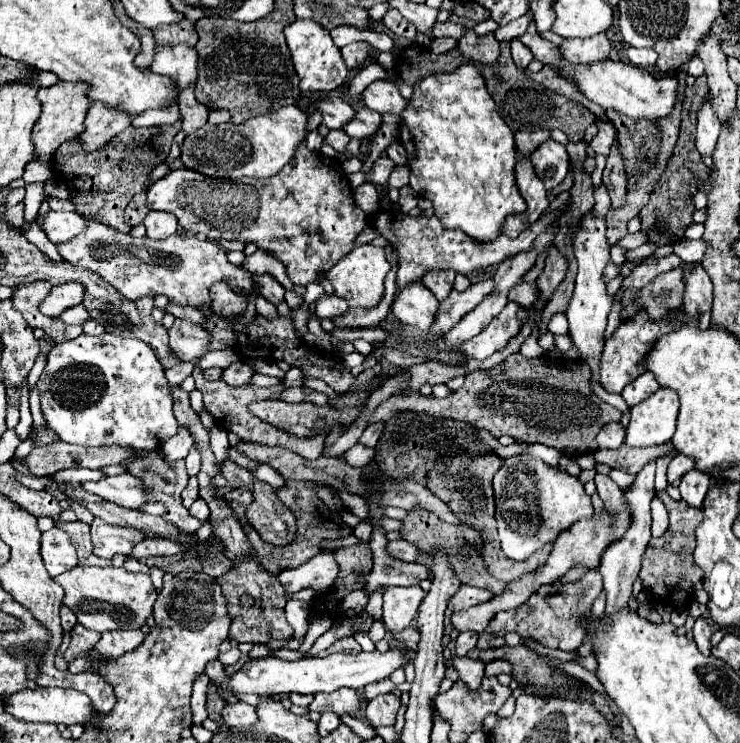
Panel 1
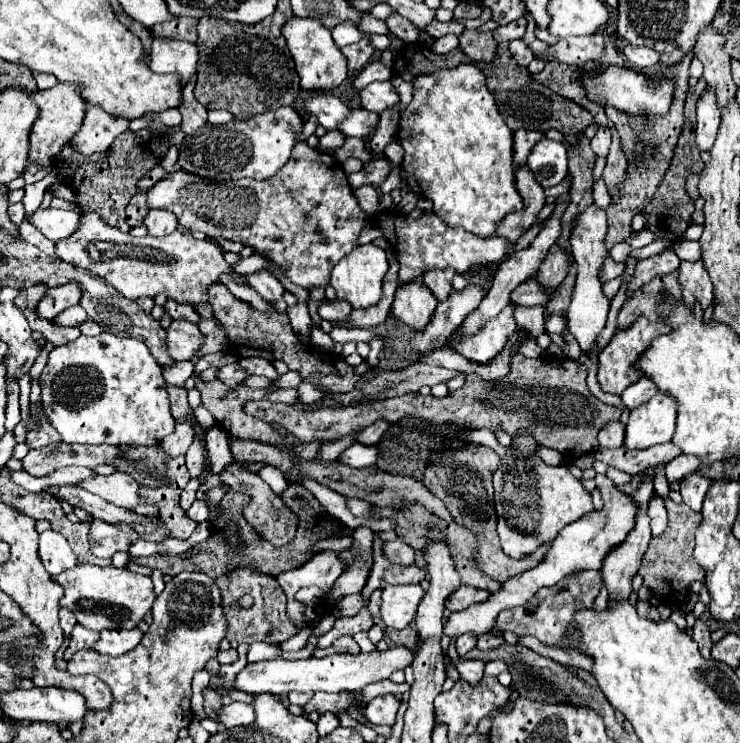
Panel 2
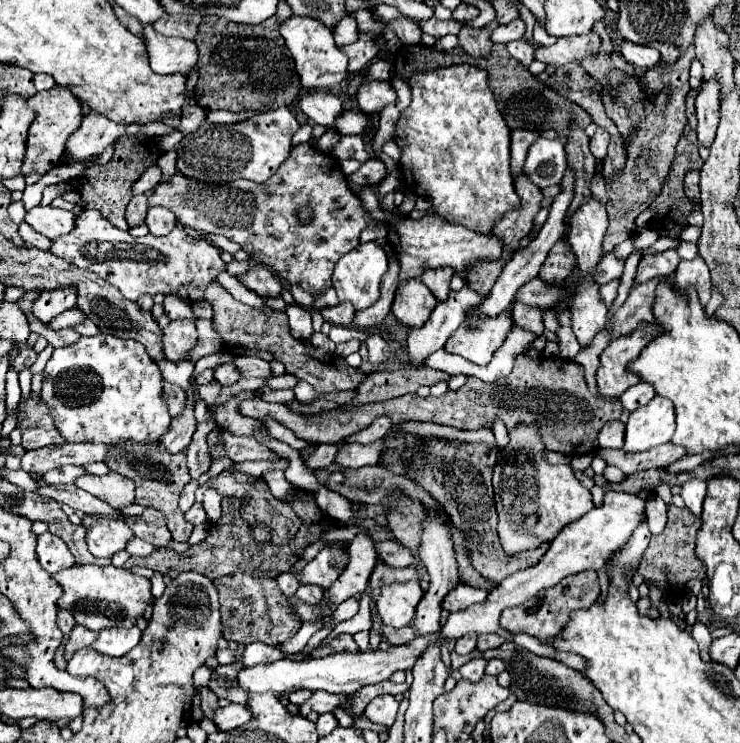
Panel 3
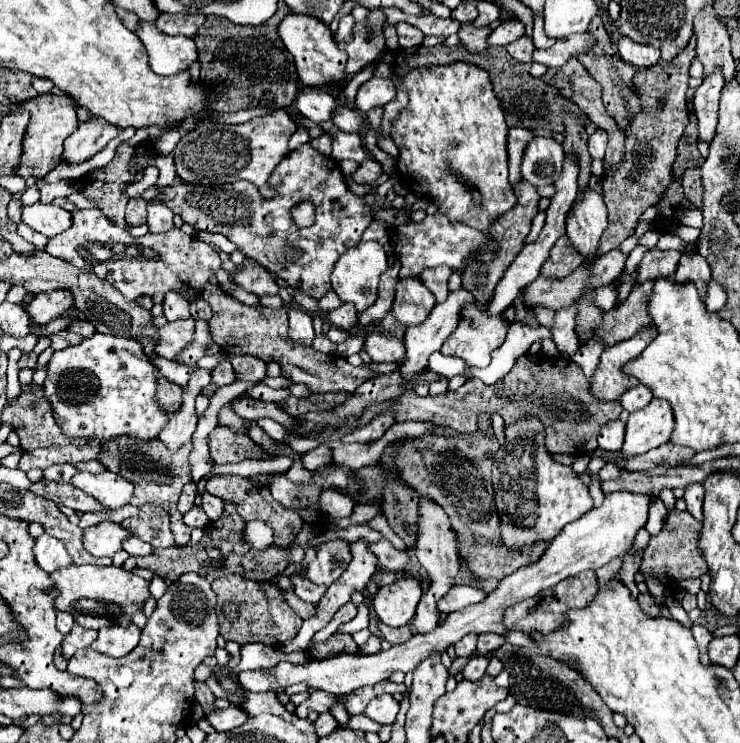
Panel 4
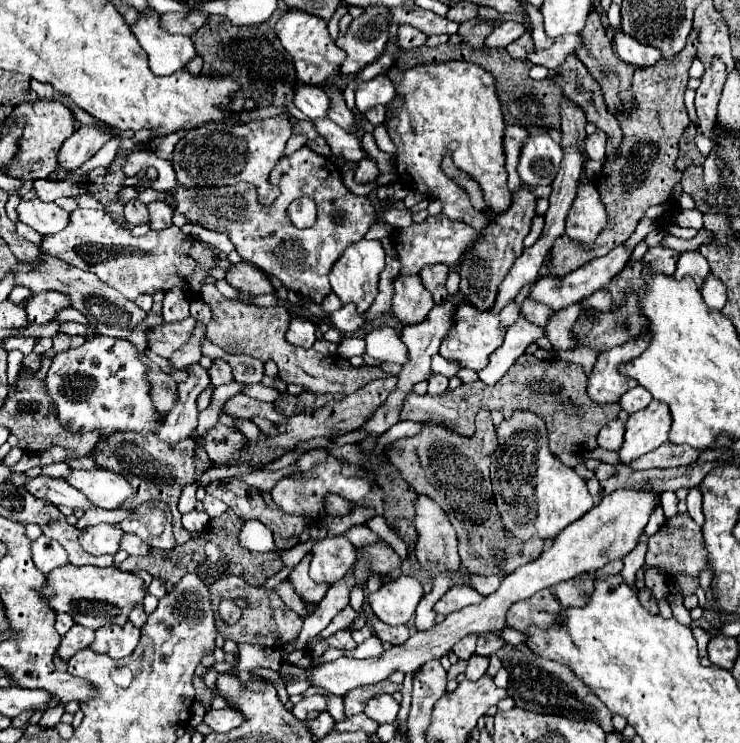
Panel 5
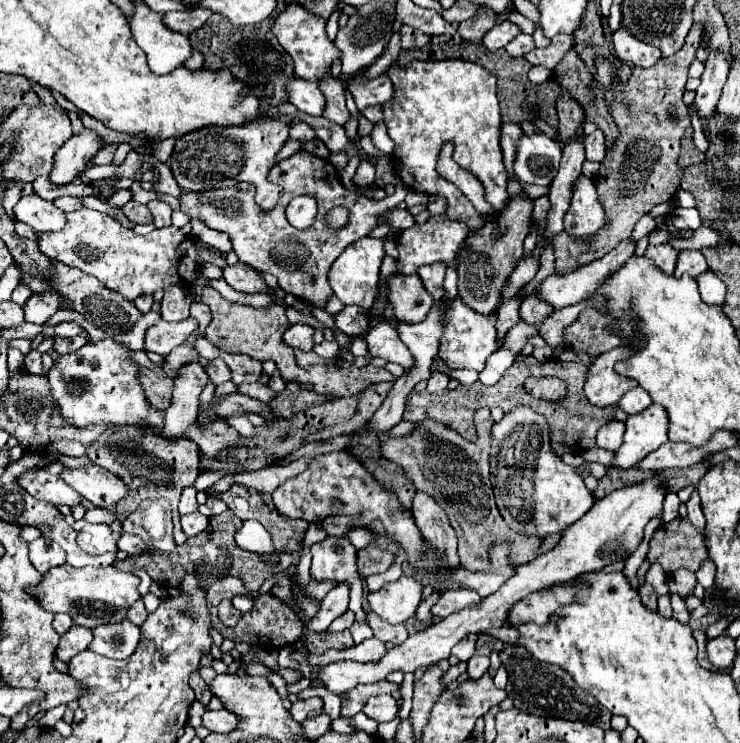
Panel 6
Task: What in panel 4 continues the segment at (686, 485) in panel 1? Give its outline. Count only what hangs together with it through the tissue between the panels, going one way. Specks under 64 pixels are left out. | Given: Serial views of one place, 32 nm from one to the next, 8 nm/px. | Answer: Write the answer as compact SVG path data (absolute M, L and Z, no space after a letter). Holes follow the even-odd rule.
M690 484L690 486L686 486L684 500L686 500L688 512L690 512L698 522L702 522L702 498L704 498L704 488L702 488L702 484Z

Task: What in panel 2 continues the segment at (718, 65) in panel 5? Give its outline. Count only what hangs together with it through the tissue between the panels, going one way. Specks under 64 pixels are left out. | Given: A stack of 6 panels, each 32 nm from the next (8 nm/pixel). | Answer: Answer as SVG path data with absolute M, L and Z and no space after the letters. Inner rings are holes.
M710 86L704 90L704 94L696 102L696 116L698 116L696 144L700 150L710 150L720 126L720 110L716 104L716 94Z

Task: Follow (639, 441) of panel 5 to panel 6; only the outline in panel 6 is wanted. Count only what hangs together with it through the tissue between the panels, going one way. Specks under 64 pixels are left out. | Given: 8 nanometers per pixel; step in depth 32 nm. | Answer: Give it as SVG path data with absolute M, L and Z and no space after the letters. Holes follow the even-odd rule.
M652 404L642 414L628 416L622 446L614 452L612 466L618 470L634 468L646 454L654 452L668 440L668 416L658 404Z

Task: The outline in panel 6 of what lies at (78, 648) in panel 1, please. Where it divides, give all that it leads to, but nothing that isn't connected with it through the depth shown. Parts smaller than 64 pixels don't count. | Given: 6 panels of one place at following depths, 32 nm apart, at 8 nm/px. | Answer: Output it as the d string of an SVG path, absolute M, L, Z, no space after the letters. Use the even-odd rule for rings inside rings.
M72 626L66 634L60 636L60 644L58 644L54 656L68 664L76 654L80 654L82 650L88 648L90 640L92 640L92 632L88 628Z

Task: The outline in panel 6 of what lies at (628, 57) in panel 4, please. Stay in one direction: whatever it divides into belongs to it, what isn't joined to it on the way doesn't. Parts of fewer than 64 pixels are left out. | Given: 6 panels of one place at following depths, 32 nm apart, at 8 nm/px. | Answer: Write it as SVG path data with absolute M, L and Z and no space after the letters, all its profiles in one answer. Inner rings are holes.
M620 24L620 28L612 34L612 48L614 54L630 66L650 68L660 60L660 50L640 42L634 34L630 34L630 30L626 30L624 24Z

